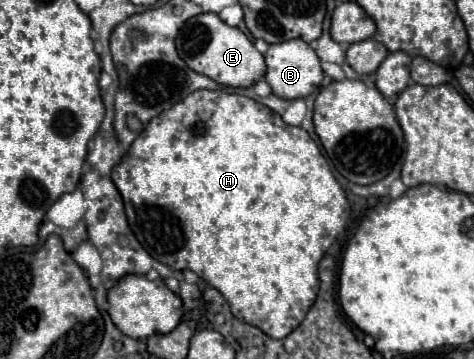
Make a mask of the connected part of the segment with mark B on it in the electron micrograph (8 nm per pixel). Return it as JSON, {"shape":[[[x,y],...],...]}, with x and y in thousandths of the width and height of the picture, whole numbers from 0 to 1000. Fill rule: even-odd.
{"shape":[[[631,106],[589,117],[589,123],[568,123],[568,139],[559,145],[559,178],[563,178],[563,206],[559,206],[563,234],[572,240],[580,267],[601,279],[652,267],[673,245],[681,223],[677,167],[665,156],[665,139],[643,111],[631,111]]]}

